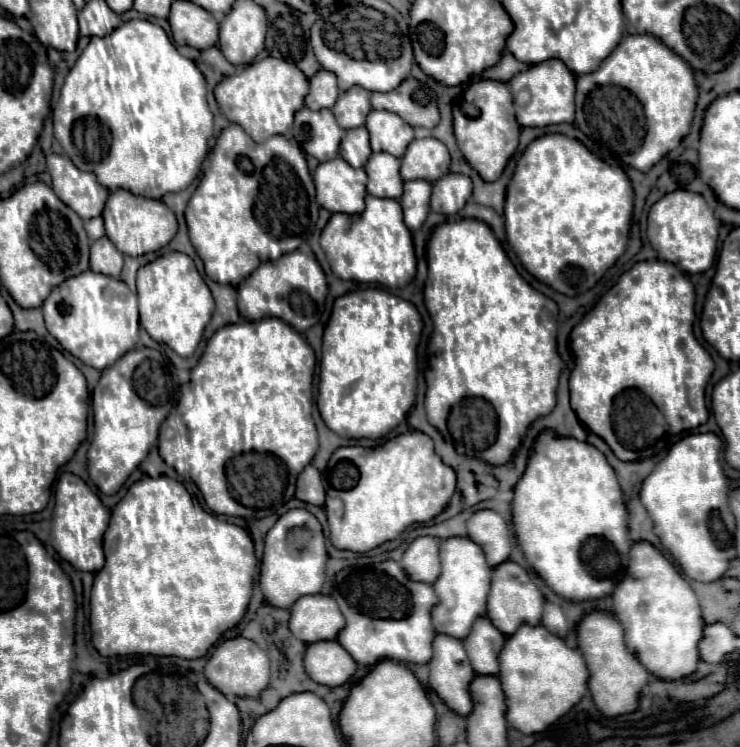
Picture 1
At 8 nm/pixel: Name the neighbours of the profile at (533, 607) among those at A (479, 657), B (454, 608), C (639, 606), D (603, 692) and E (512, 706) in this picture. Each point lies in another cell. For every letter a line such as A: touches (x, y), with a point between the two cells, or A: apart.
A: touches (494, 625)
B: touches (488, 591)
C: apart
D: apart
E: touches (521, 624)

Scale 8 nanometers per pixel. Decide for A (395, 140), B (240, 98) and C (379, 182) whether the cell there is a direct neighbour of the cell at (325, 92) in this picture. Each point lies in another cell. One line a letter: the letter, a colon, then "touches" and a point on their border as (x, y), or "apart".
A: apart
B: touches (307, 92)
C: apart

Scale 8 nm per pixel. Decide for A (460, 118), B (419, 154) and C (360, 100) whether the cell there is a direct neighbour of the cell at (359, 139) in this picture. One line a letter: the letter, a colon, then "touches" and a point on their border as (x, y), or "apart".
A: apart
B: apart
C: touches (354, 127)

